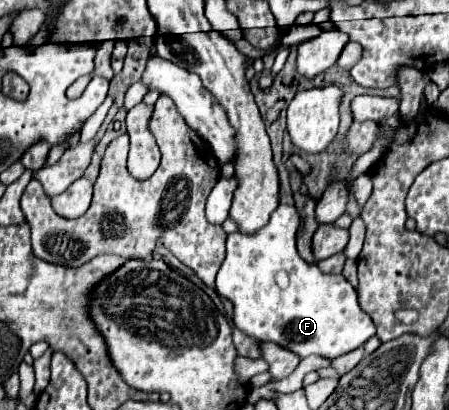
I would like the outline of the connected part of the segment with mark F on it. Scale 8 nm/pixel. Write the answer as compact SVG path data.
M279 205L267 227L259 235L231 233L227 235L227 257L217 273L215 287L227 297L235 311L233 323L245 335L259 341L273 341L281 347L293 351L301 359L307 355L319 355L325 359L335 359L357 347L361 347L369 337L375 335L373 319L359 307L353 285L343 275L321 273L317 265L307 263L299 257L295 249L295 225L299 225L299 215L293 205Z

